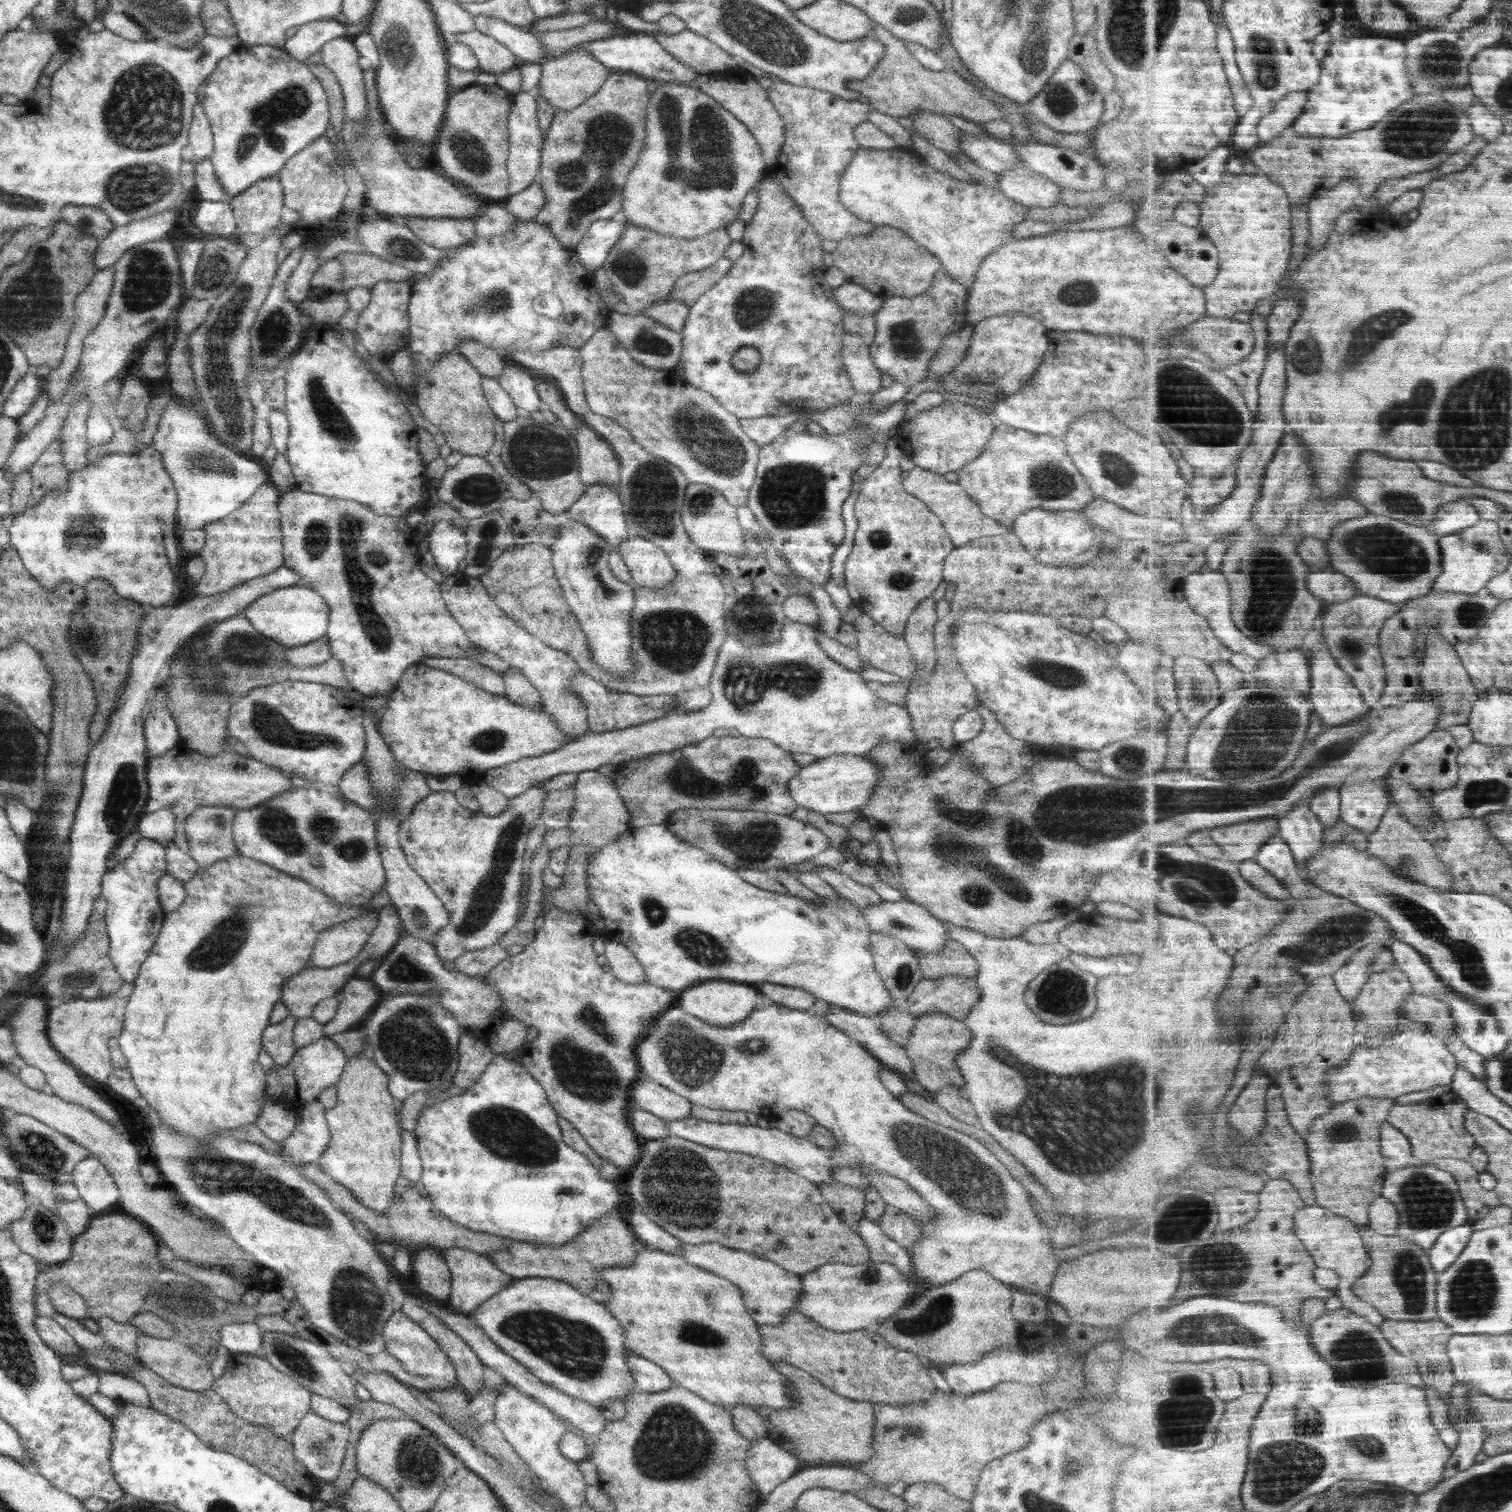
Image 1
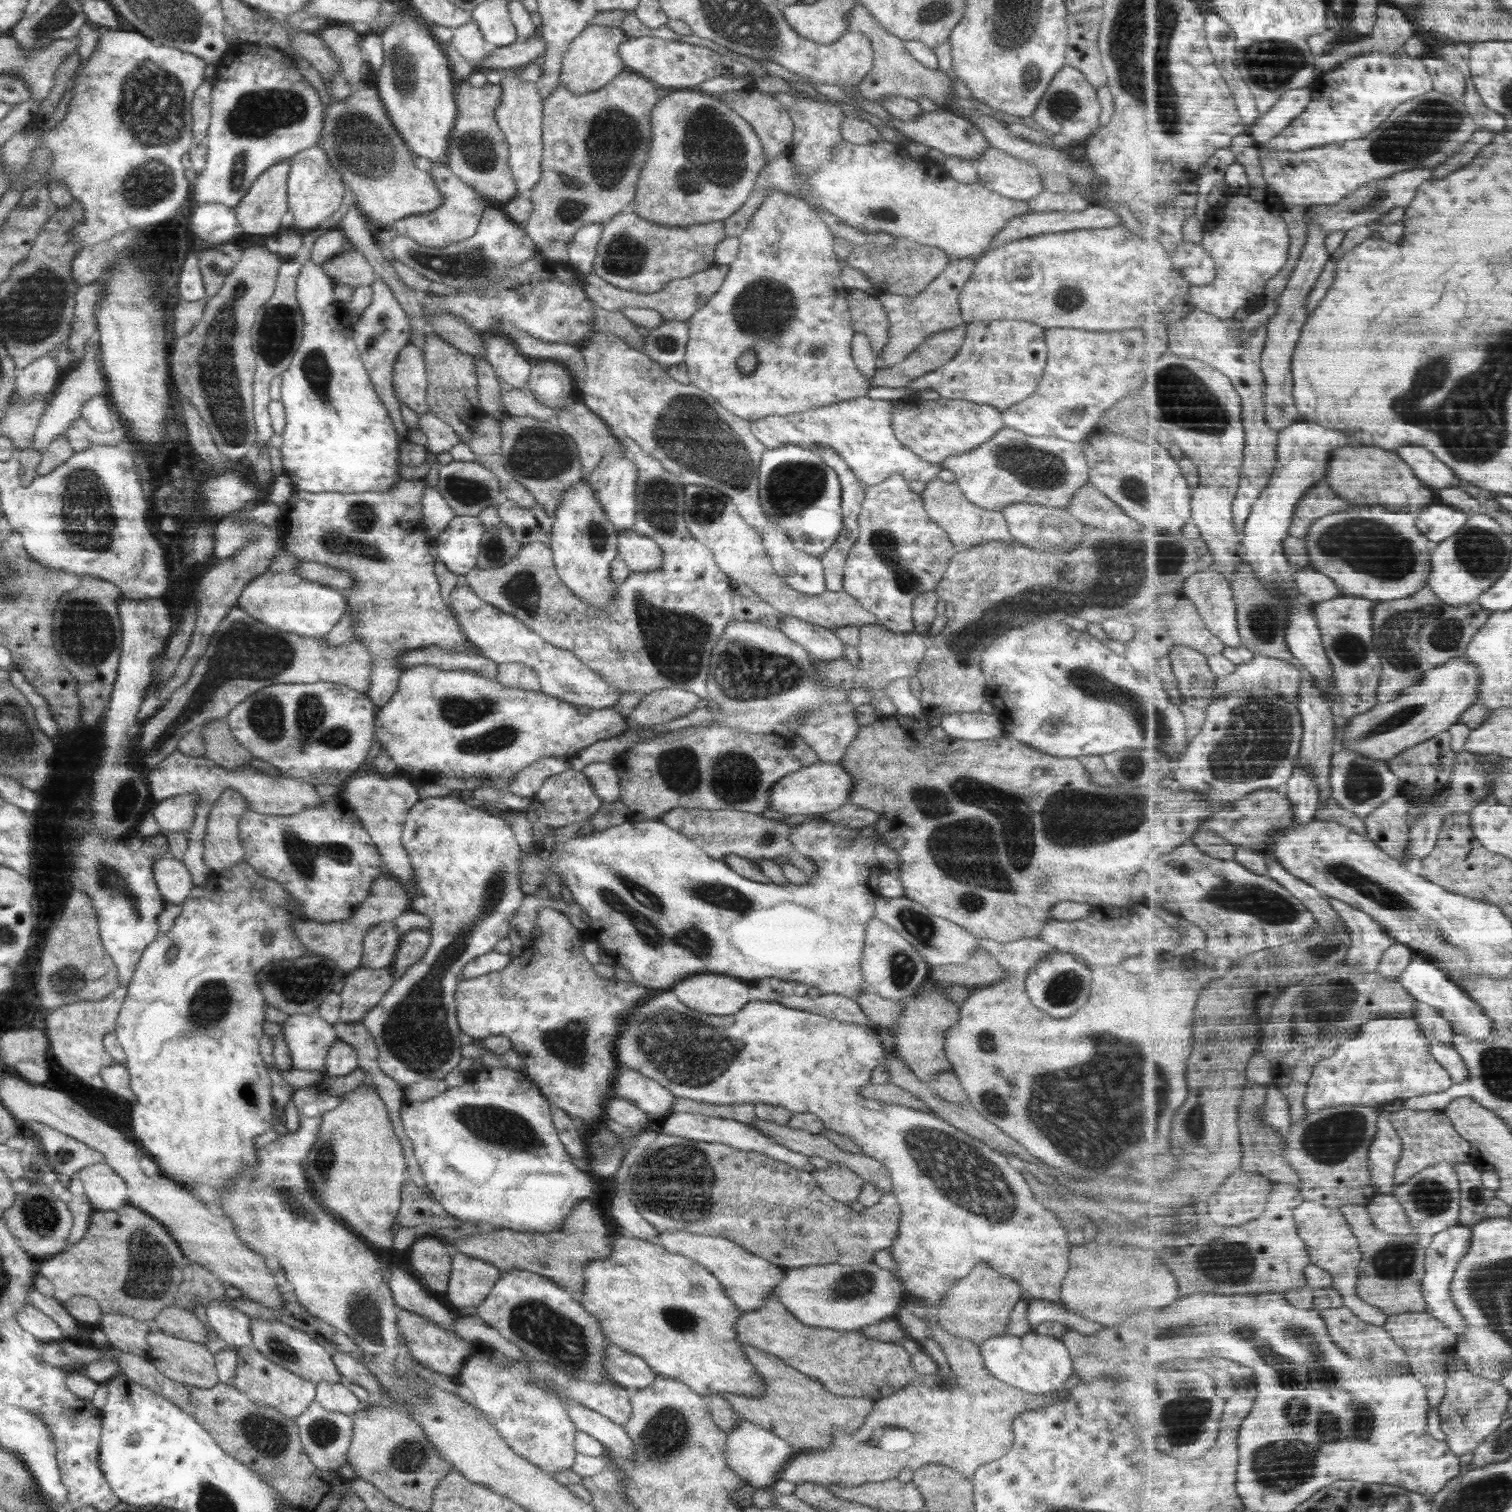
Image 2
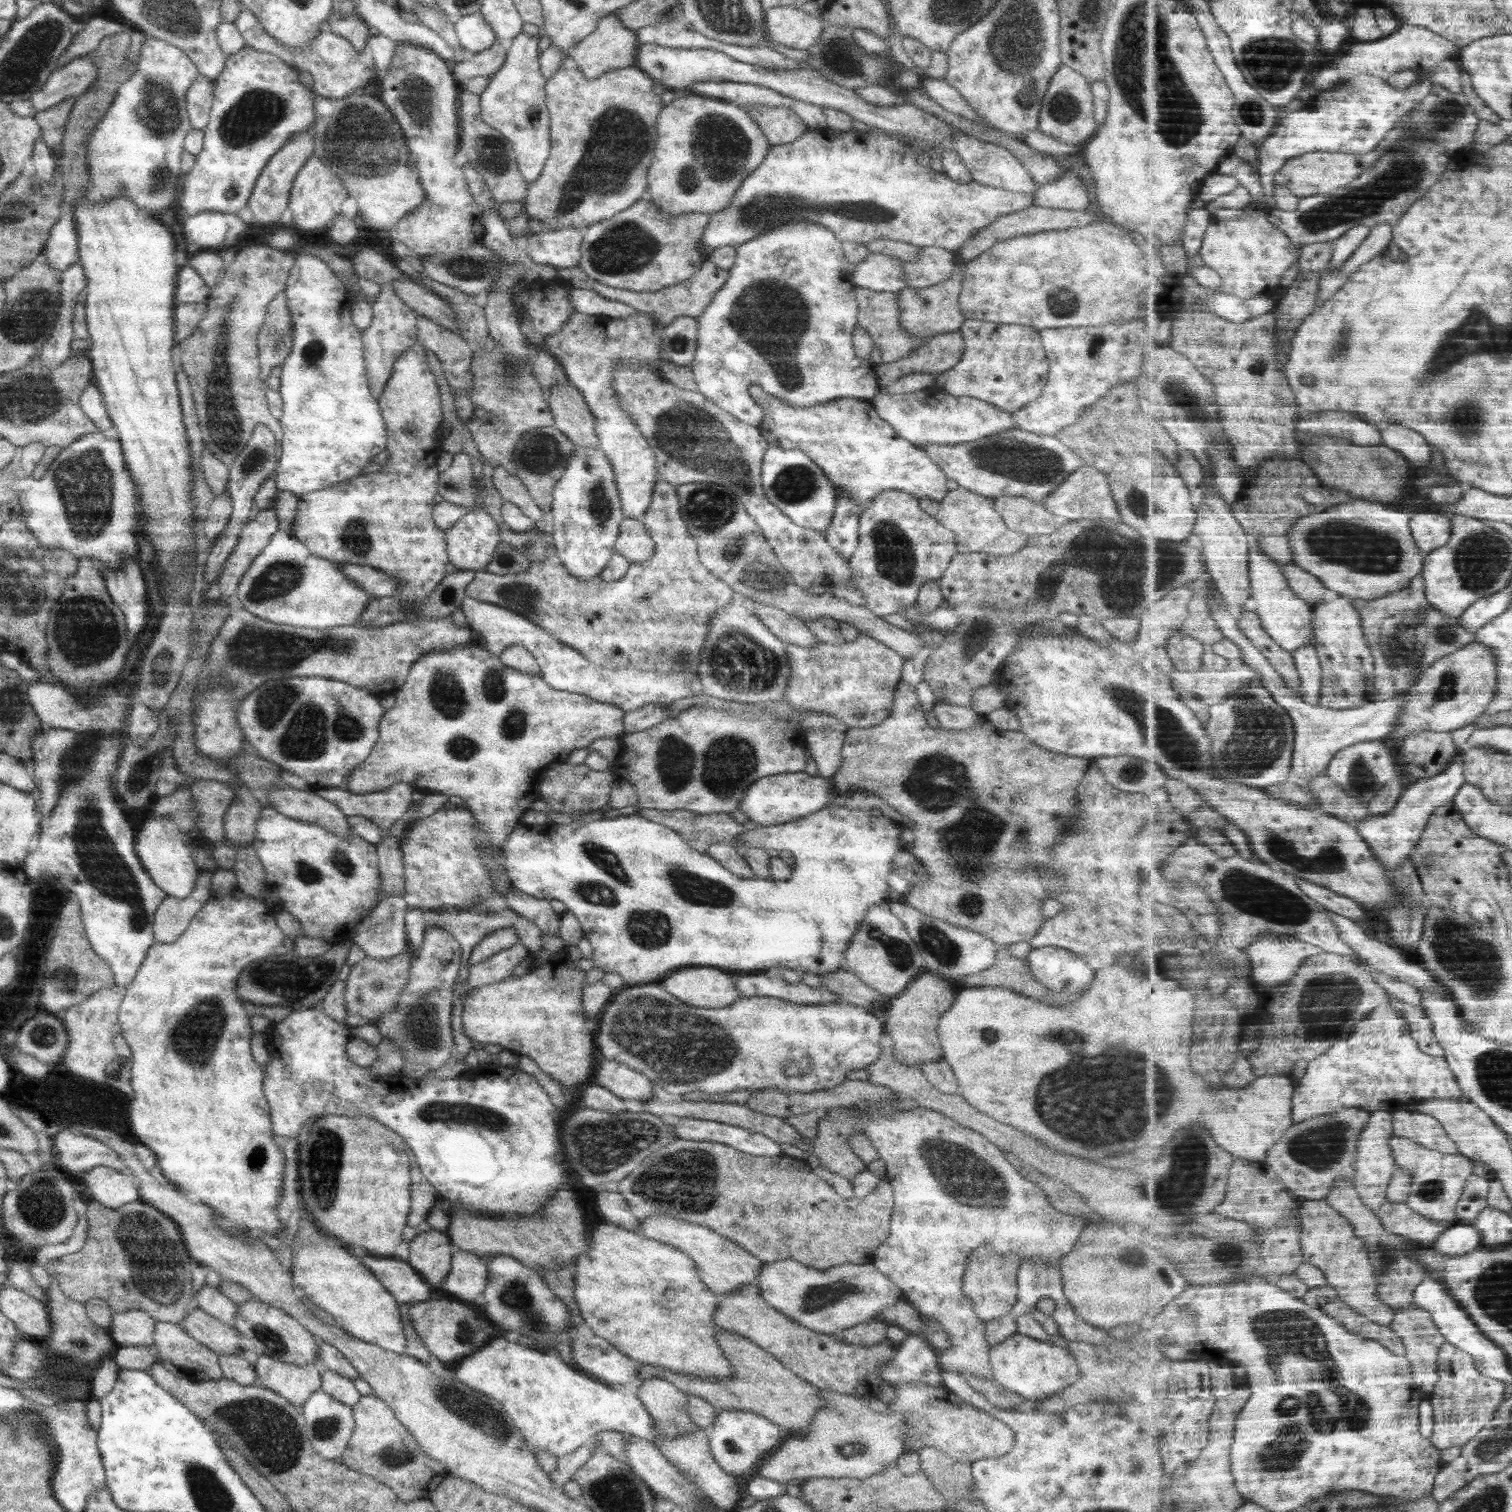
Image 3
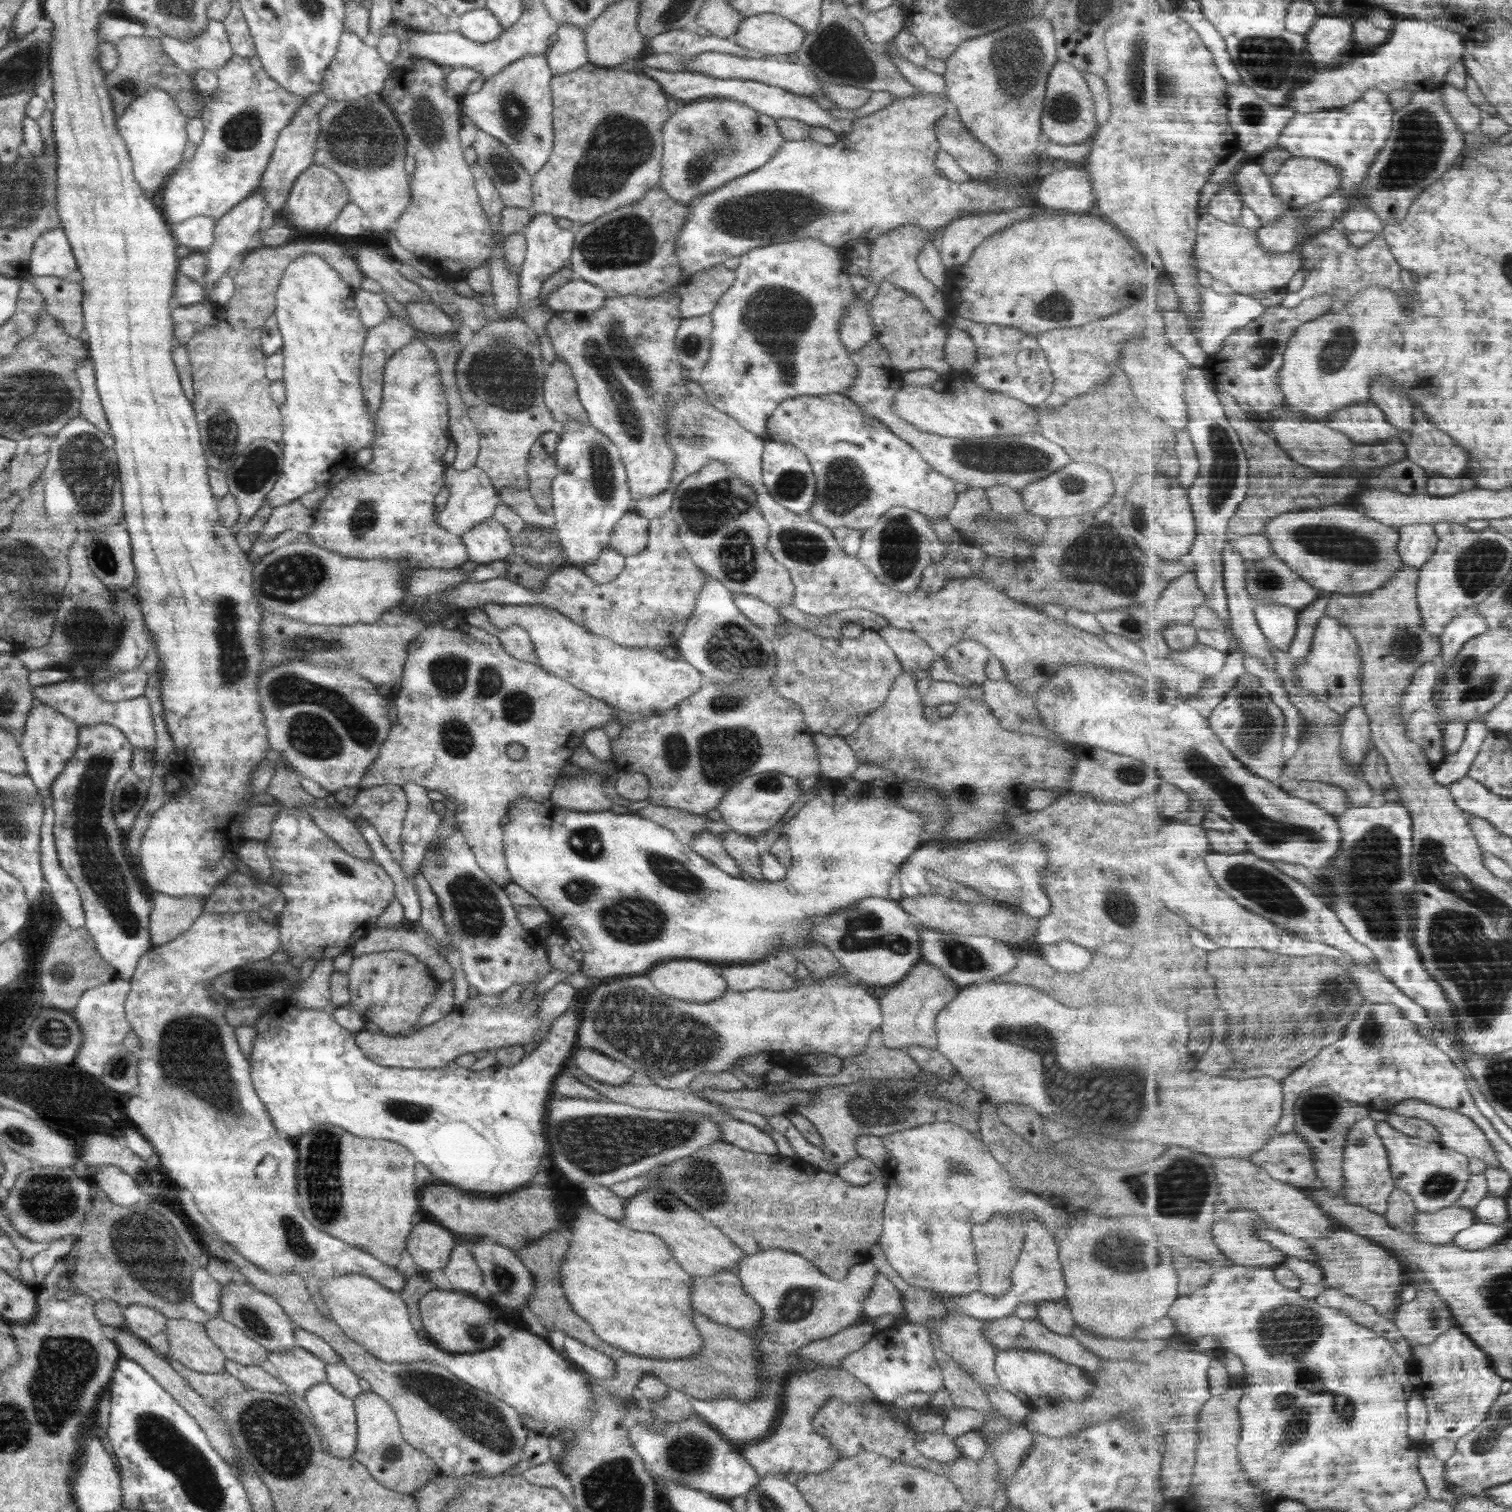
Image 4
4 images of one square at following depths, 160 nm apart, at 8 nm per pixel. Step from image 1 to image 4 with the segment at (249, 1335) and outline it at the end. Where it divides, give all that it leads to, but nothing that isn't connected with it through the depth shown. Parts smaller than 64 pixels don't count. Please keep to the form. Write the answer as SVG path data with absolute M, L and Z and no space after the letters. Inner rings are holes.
M198 1266L192 1271L192 1301L208 1314L219 1314L222 1285L214 1280L205 1268Z

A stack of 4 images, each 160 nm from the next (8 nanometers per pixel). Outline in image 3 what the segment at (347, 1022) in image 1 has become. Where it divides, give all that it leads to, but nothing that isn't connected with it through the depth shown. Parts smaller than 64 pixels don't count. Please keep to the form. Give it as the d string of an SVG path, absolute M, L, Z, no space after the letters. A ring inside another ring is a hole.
M404 950L388 960L376 960L365 955L361 961L351 961L351 969L346 982L345 1001L347 1014L363 1017L366 1021L382 1017L397 1005L403 988L409 981L410 967L414 956Z

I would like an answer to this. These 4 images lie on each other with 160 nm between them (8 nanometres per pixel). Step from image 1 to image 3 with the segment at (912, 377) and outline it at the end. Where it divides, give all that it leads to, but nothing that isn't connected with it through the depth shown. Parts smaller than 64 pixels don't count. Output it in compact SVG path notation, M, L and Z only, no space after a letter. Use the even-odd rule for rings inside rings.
M956 261L953 273L948 280L924 288L905 288L897 293L901 308L900 328L908 332L908 336L928 340L938 334L959 331L961 322L965 319L959 305L959 296L966 267L967 261Z

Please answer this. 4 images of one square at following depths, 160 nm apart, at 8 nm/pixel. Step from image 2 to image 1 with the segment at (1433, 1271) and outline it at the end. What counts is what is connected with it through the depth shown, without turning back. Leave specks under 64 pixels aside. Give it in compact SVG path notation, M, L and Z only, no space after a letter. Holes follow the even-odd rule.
M1473 1222L1452 1228L1440 1235L1439 1242L1430 1250L1432 1264L1436 1272L1442 1274L1460 1258L1475 1235Z

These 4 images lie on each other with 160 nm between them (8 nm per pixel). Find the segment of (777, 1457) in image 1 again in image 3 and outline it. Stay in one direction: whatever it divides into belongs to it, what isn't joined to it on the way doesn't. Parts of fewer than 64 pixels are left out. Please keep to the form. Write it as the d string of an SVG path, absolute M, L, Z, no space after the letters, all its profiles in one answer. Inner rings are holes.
M719 1410L707 1433L711 1455L720 1468L738 1479L757 1475L760 1461L781 1444L788 1434L755 1412Z

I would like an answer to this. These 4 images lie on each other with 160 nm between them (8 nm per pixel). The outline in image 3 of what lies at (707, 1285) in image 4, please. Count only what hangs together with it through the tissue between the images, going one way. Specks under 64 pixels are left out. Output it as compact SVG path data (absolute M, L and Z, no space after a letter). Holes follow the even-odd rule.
M748 1283L726 1296L718 1295L717 1309L713 1314L714 1324L751 1340L821 1391L877 1398L882 1387L887 1384L879 1376L879 1370L896 1354L893 1341L886 1338L874 1346L852 1346L835 1335L816 1332L798 1324L770 1306L761 1296L756 1283Z

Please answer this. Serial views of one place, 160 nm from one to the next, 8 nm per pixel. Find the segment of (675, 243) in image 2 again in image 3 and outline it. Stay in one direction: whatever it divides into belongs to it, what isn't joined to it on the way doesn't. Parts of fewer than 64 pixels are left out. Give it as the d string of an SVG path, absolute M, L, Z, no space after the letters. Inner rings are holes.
M645 197L608 220L601 220L580 229L583 239L580 243L579 267L590 279L614 288L624 288L634 292L656 292L668 288L688 280L700 270L701 264L708 258L699 250L699 242L710 220L711 214L704 213L669 215Z

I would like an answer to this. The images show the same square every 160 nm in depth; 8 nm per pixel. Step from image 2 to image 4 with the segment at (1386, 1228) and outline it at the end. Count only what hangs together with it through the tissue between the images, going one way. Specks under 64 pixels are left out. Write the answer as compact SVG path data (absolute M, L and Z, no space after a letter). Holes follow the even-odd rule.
M1462 1206L1445 1208L1443 1211L1417 1214L1417 1234L1423 1240L1436 1244L1454 1243L1460 1232L1472 1228L1478 1221L1475 1209Z

